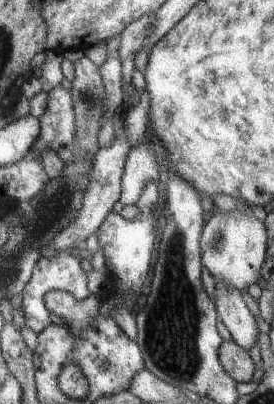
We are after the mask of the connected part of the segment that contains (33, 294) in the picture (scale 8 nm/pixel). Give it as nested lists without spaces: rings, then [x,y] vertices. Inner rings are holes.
[[[84,246],[78,248],[70,248],[64,252],[58,252],[56,256],[44,256],[38,266],[34,268],[34,276],[30,280],[30,284],[26,284],[26,290],[22,294],[22,304],[20,304],[20,312],[24,314],[24,324],[30,326],[36,334],[42,334],[46,328],[50,326],[66,326],[66,318],[52,314],[52,310],[48,308],[46,296],[54,294],[54,292],[68,292],[74,294],[78,300],[86,300],[90,296],[88,290],[88,272],[82,268],[82,258],[80,258],[80,250]]]

